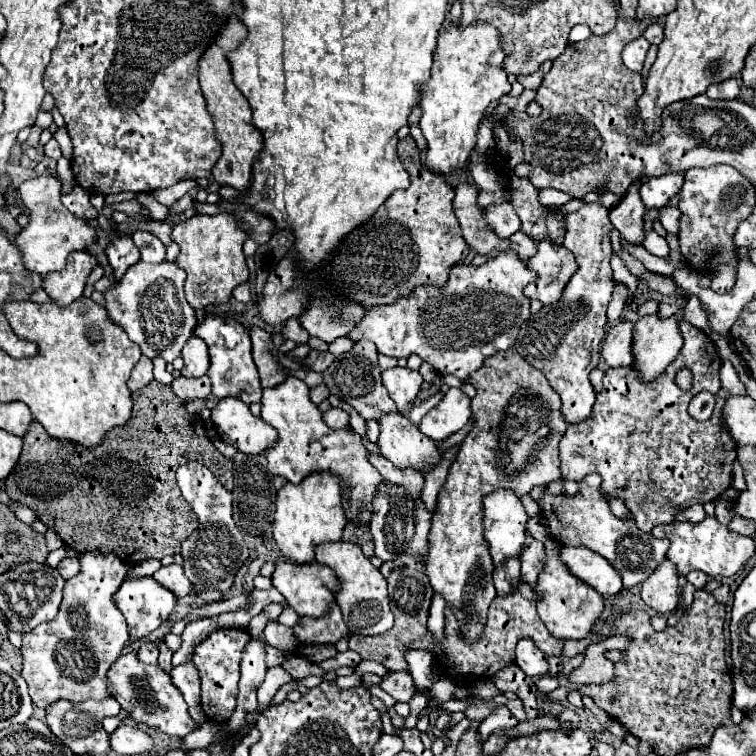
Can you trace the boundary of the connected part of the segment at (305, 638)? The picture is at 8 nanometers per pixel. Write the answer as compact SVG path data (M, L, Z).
M331 603L331 611L327 611L320 618L300 617L299 623L293 630L295 635L299 636L298 646L306 644L333 645L349 633L343 623L341 609L335 603Z

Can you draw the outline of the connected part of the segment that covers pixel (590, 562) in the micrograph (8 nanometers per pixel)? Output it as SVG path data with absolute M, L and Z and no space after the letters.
M561 547L561 561L575 577L591 585L599 595L615 595L623 589L619 573L599 553L585 547Z

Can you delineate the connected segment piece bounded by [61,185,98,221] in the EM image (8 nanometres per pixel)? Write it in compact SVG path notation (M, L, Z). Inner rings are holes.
M76 185L71 193L61 197L61 203L79 219L85 221L95 220L98 217L98 212L90 202L90 193L81 186Z

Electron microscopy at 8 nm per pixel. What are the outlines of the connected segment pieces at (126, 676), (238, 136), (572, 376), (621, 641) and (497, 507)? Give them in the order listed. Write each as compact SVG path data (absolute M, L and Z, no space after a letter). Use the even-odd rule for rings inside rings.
M127 653L121 655L111 669L107 671L107 681L111 685L111 695L119 701L119 705L123 709L129 711L129 715L137 721L137 723L145 723L153 729L159 729L167 735L175 735L175 737L185 737L187 733L191 733L193 729L197 729L199 725L191 719L189 711L187 711L187 703L183 701L181 691L171 683L169 673L165 673L159 665L145 665L137 659L137 653Z
M231 13L231 17L227 17L227 25L223 25L223 29L219 31L219 37L213 41L213 45L209 45L207 53L203 53L203 57L199 59L201 93L207 101L207 111L211 113L215 125L215 137L223 145L223 155L215 163L215 169L211 173L219 185L229 185L239 193L245 193L249 189L251 165L257 159L259 151L263 149L263 137L251 125L251 109L247 105L247 99L239 95L239 89L233 85L231 67L225 57L225 53L237 49L237 45L245 39L245 35L247 35L247 27L239 21L235 13Z
M599 201L583 205L579 211L567 215L567 235L563 247L575 255L579 269L567 283L561 301L541 307L535 315L531 315L521 325L519 337L515 341L519 355L531 367L539 369L555 393L559 393L561 413L567 423L579 423L587 419L595 403L595 391L589 383L589 373L599 363L599 357L593 355L599 355L599 345L605 337L605 313L615 287L609 267L613 253L609 243L611 229L613 225L609 221L609 209Z
M623 635L607 637L599 643L591 643L585 651L585 661L581 667L577 667L568 676L571 682L579 684L607 683L614 677L614 663L605 658L605 651L609 649L625 649L629 645L629 639Z
M497 489L483 497L483 511L483 535L487 535L495 565L501 565L505 559L523 551L527 539L525 523L529 515L519 497L509 489Z

